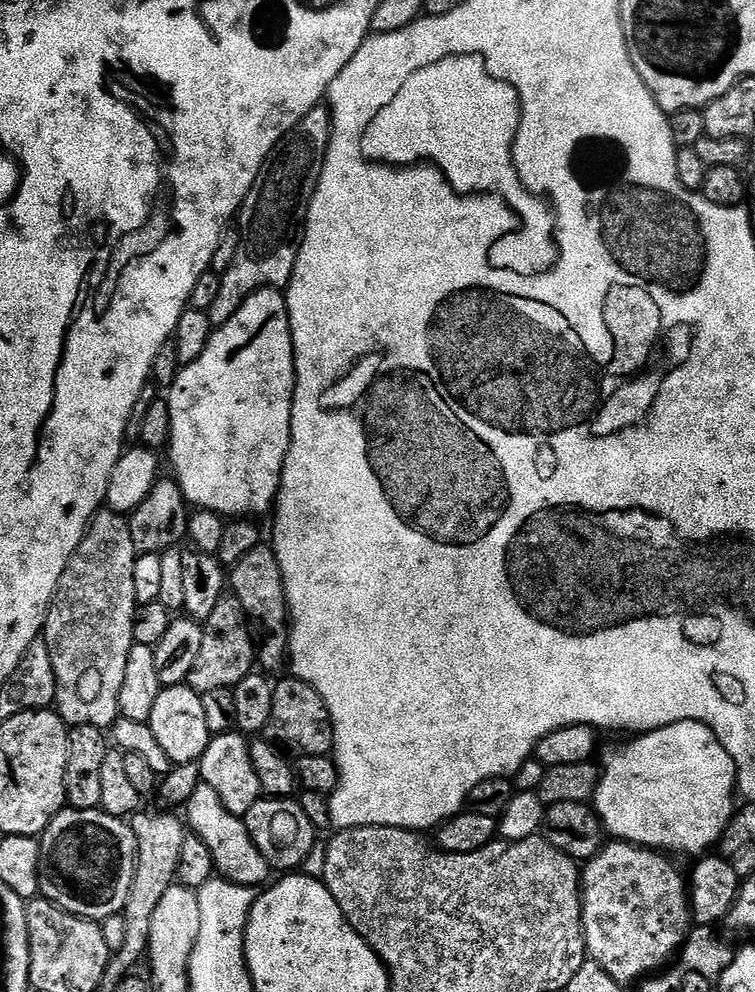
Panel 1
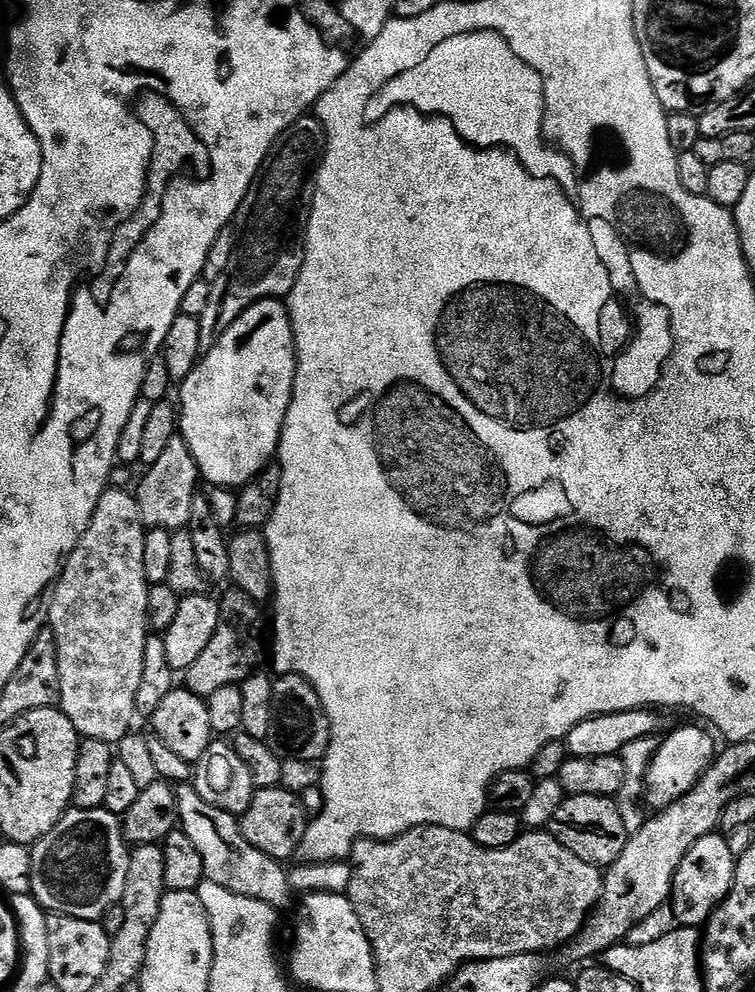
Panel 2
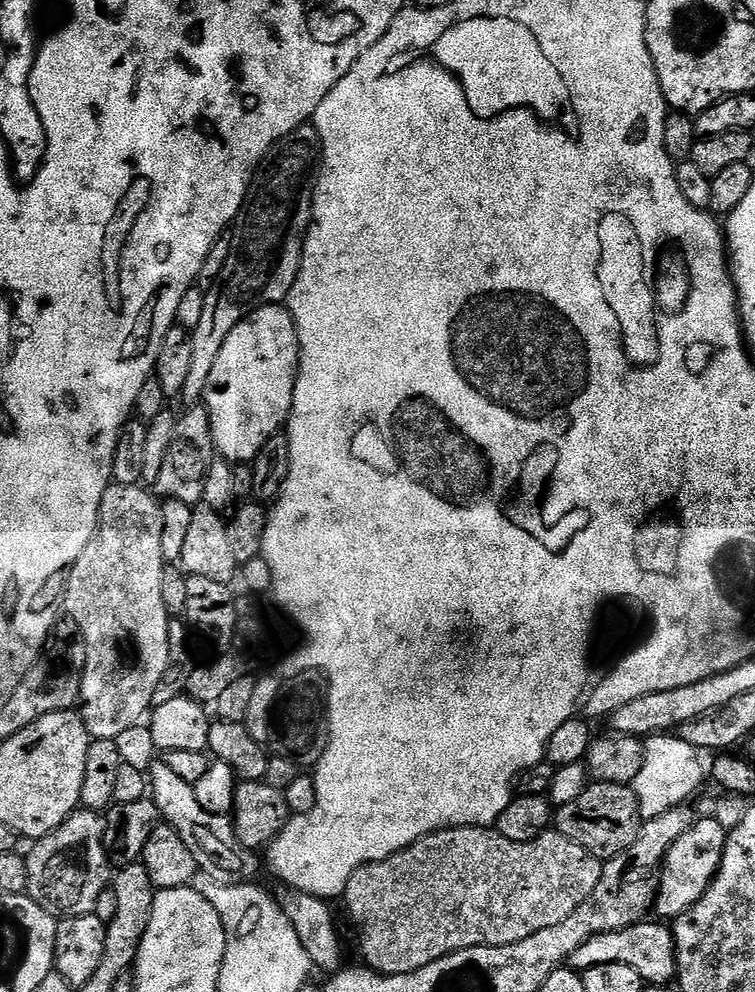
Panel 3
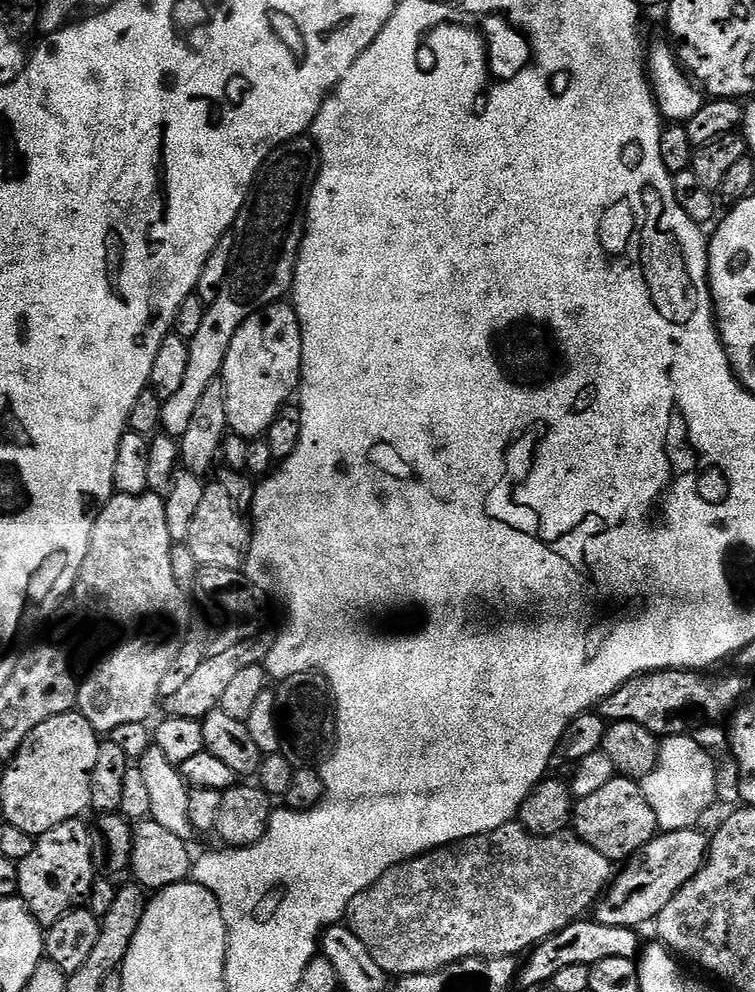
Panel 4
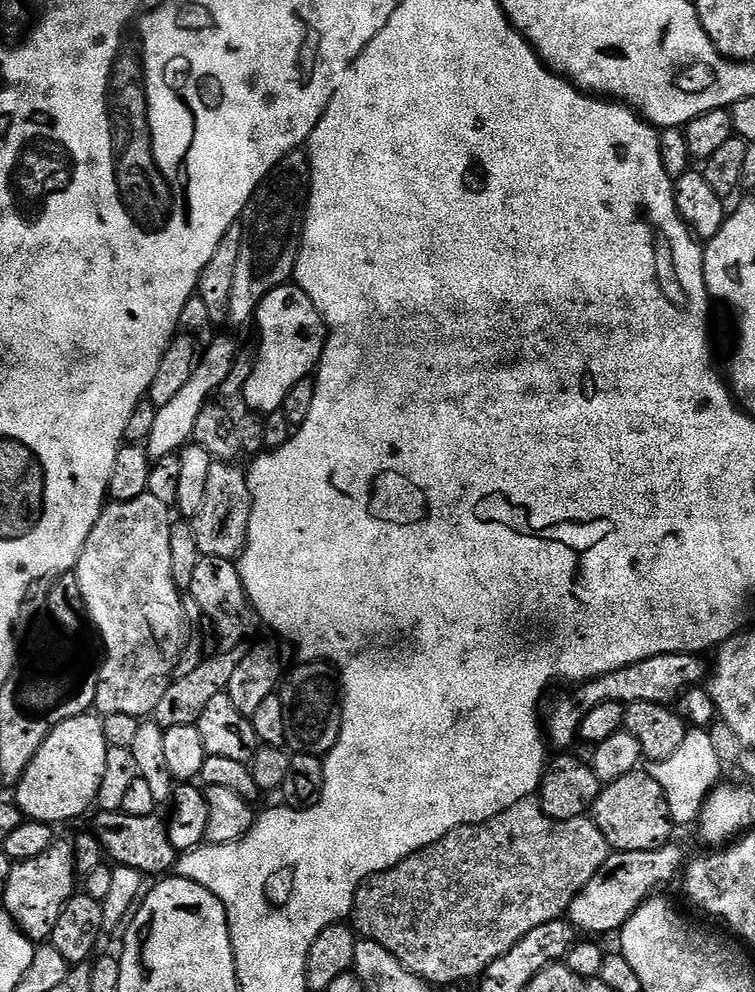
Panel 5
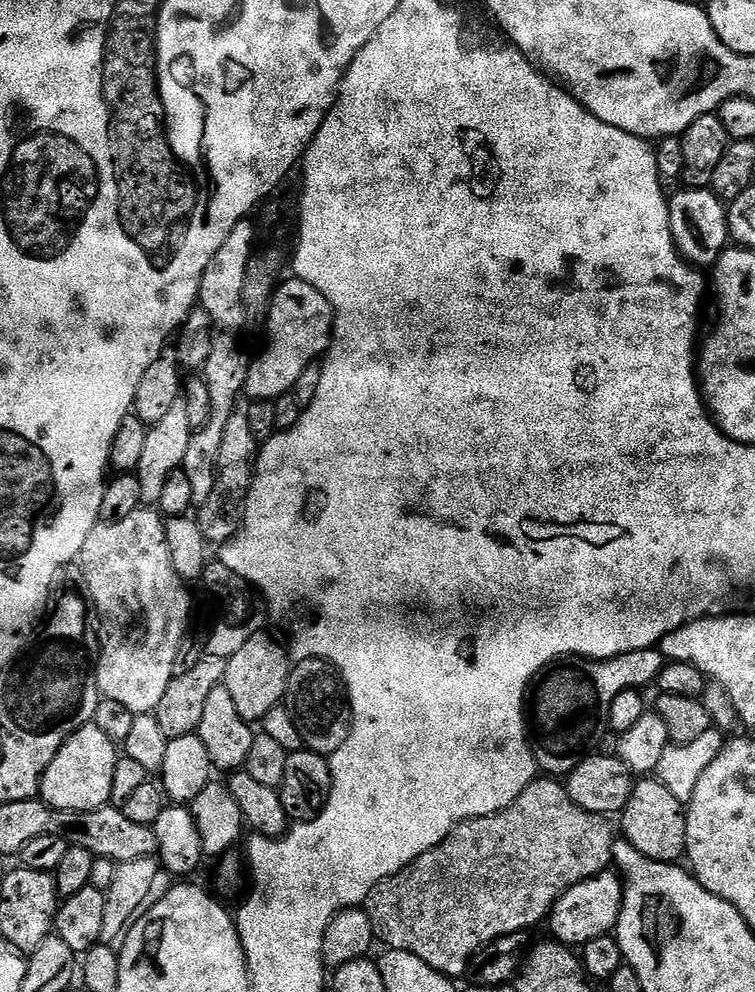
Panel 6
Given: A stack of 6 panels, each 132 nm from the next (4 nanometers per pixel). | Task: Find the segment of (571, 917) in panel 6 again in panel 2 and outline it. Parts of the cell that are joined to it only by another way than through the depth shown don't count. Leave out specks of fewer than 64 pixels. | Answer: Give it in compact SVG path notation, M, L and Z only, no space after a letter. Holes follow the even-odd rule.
M719 831L706 834L706 838L698 838L698 842L690 846L690 854L682 858L682 866L678 866L672 879L670 909L676 915L675 923L679 927L700 928L707 924L712 911L723 904L730 894L737 859L737 856L730 854L727 835Z

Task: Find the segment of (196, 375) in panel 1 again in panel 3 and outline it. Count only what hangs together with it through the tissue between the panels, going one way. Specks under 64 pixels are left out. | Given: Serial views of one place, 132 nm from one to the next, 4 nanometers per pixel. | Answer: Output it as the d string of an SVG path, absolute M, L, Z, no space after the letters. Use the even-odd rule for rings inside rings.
M267 304L256 312L245 315L234 330L230 330L230 338L222 342L222 350L218 350L218 359L210 370L210 378L206 382L206 390L202 404L208 412L215 451L223 459L233 462L251 462L266 446L272 436L277 435L285 427L287 418L292 412L292 399L296 374L300 371L300 343L294 326L294 318L287 307L278 304Z

